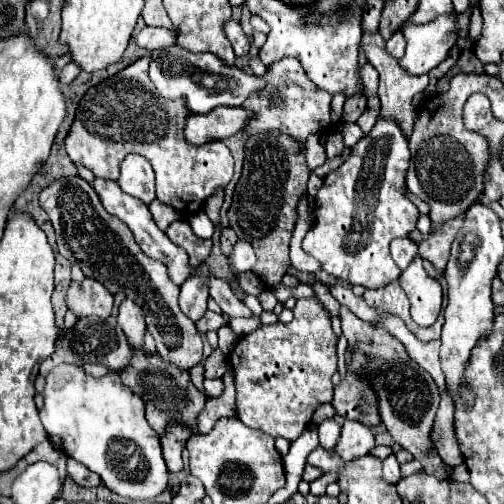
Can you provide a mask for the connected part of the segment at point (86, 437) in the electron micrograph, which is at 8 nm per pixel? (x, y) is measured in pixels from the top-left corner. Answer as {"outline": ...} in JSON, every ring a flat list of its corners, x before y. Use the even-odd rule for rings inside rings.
{"outline":[[60,364,50,376,46,376,44,386,44,408,40,410,40,420,48,438,54,446,60,446,68,458,90,468,102,480,102,484,130,502,152,500,168,486,169,471,162,455,160,438,144,418,142,396,130,392,118,380,118,374,108,372,102,378,86,374,80,366],[130,442,136,446,134,456,130,456],[130,462,132,466,126,466],[144,470,148,476,144,476]]}

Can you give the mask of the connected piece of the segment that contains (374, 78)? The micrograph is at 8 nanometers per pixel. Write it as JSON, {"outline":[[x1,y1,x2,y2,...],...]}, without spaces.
{"outline":[[366,62,362,66,362,82,366,86,368,98,372,98,376,94,376,90,378,90,378,72,376,72,376,68,370,62]]}

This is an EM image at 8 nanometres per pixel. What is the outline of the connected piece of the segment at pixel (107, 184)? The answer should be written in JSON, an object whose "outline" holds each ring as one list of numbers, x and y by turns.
{"outline":[[94,178,92,188,96,190,96,194,98,194,98,198,100,198,104,210,110,212,112,216,118,216,118,218,132,230,132,234,134,234,138,246,142,248,142,252,146,252,146,256,150,256,150,258,154,258,154,260,160,260,160,262,164,262,164,264,168,266,170,280,174,280,174,284,178,284,178,286,184,284,184,280,190,278,190,276,196,272,196,268,190,268,190,262,188,262,186,252,184,252,182,248,178,248,176,244,172,244,172,242,164,236,164,232,154,224,152,214,150,214,148,206,142,204,142,200,138,200,138,198,128,196,126,192,122,192,122,188,120,188,114,180]]}

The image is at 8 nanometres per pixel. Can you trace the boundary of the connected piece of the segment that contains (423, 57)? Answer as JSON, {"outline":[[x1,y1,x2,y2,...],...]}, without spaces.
{"outline":[[458,14,438,16,430,24,404,24,402,34,408,42,400,66,410,74,426,74,438,66,456,46,458,40]]}

